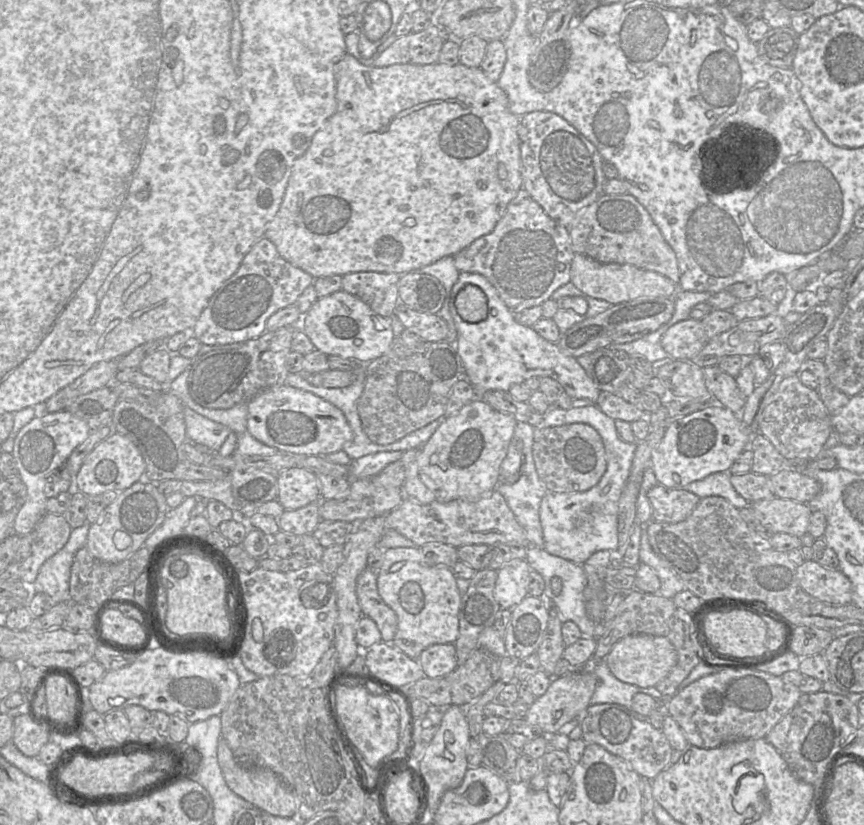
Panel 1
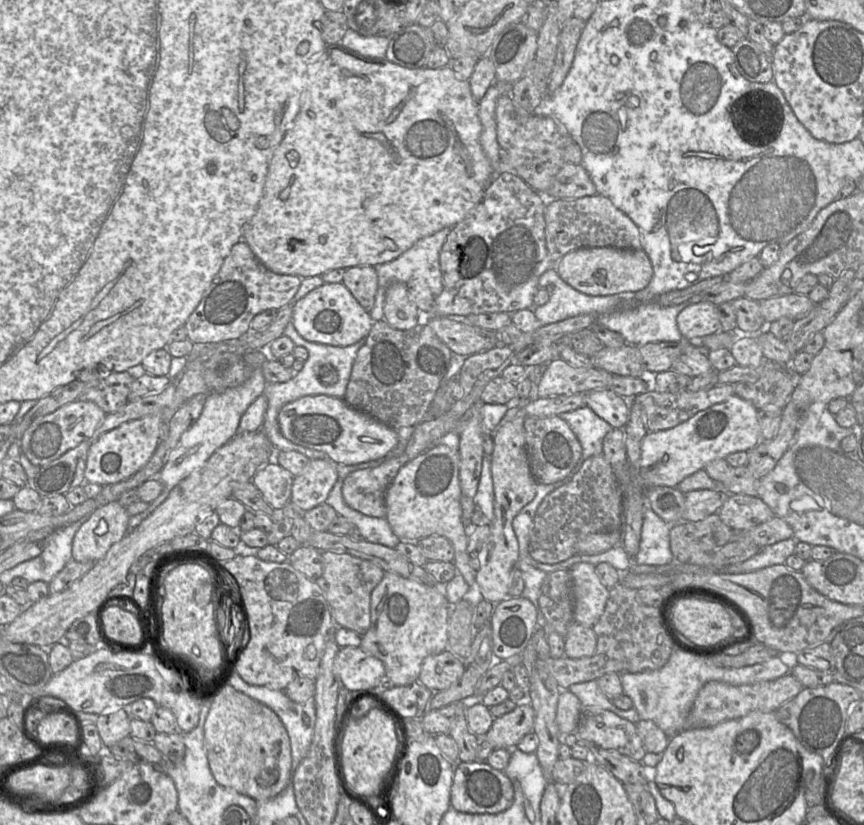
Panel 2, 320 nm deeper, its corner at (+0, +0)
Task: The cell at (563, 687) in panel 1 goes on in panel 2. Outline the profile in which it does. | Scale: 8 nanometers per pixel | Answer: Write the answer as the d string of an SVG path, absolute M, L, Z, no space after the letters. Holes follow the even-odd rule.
M528 702L517 705L514 710L494 718L485 738L493 749L512 750L518 742L533 731L534 710Z

